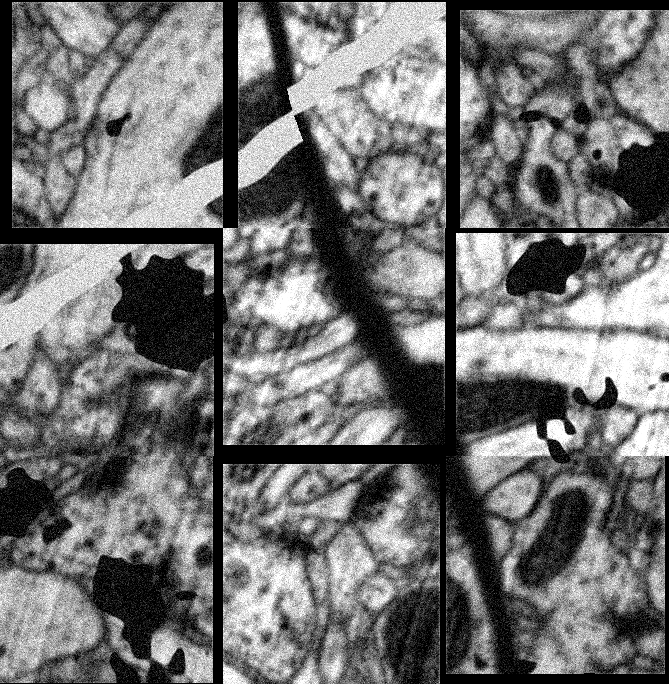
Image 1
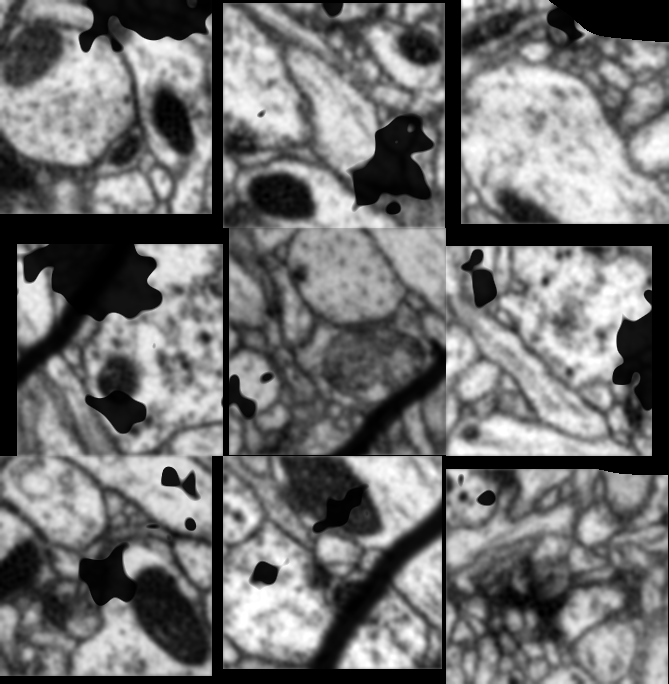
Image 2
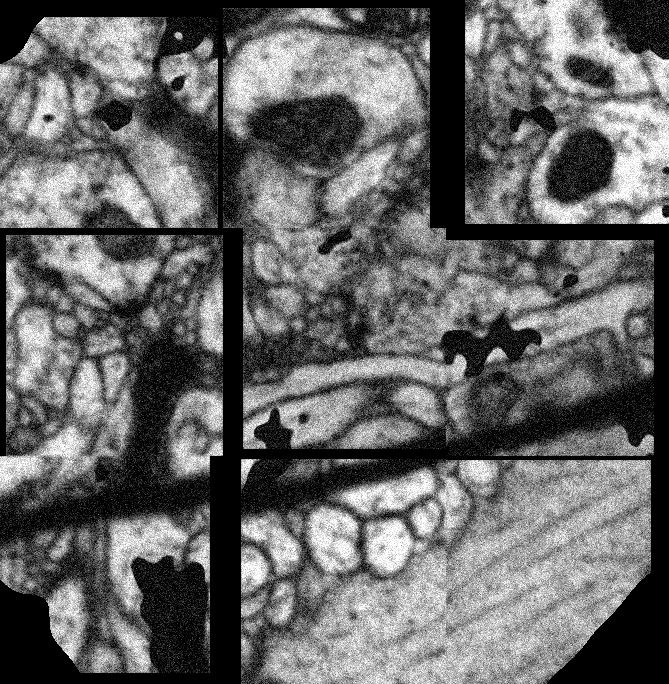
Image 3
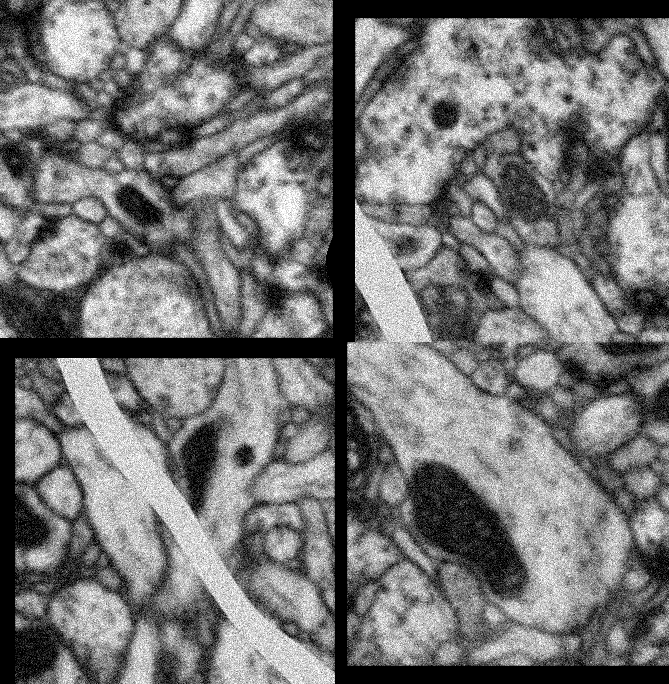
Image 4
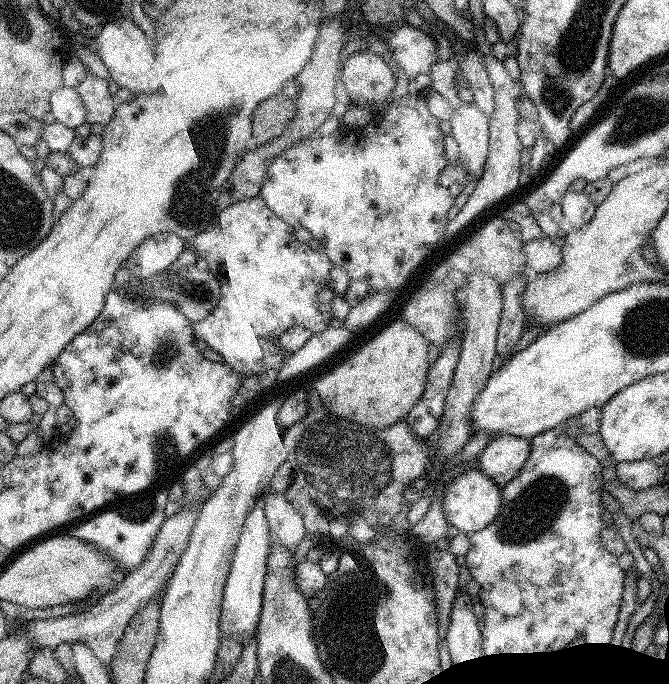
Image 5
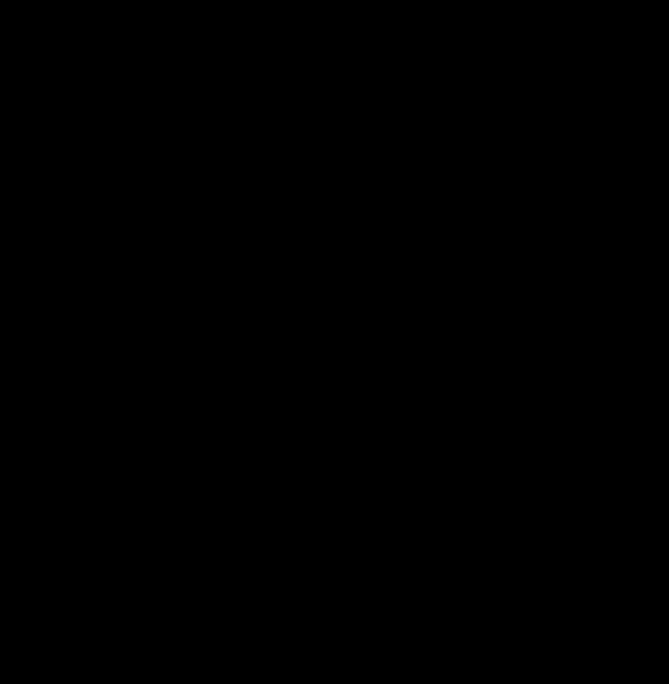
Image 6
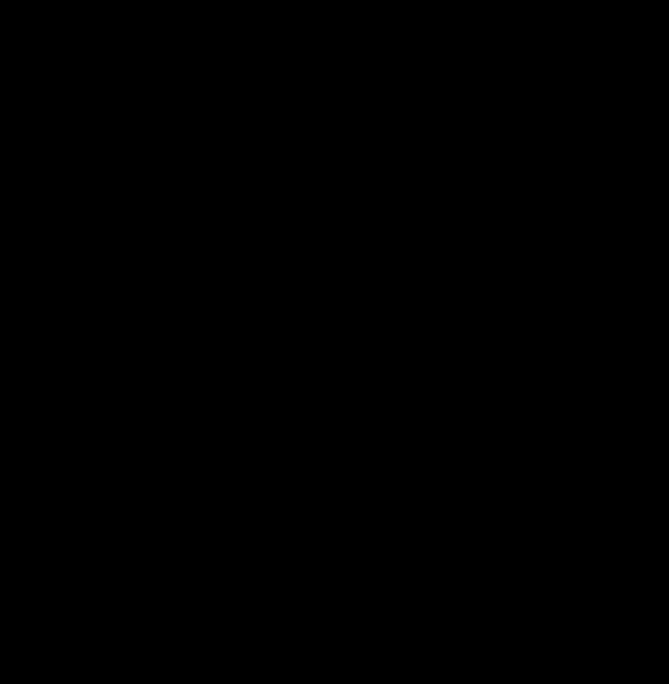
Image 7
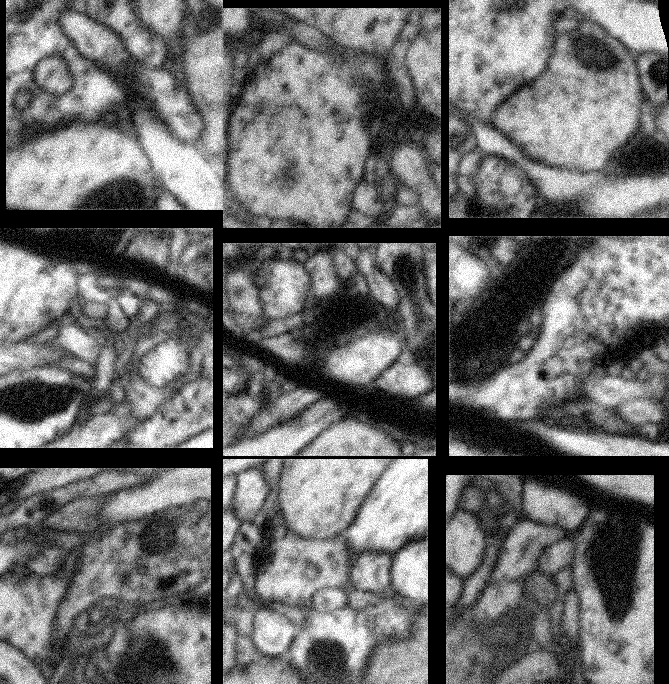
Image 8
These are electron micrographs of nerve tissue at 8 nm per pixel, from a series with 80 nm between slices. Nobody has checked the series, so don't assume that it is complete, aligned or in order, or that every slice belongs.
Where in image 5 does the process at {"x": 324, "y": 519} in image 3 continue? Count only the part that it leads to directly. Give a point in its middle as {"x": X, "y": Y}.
{"x": 504, "y": 459}

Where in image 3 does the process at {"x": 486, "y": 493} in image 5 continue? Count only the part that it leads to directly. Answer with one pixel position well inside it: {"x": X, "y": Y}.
{"x": 385, "y": 546}

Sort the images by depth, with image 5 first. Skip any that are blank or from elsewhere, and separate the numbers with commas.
5, 2, 4, 1, 8, 3

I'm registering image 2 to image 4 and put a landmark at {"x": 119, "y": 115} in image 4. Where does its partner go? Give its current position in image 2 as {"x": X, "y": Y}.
{"x": 501, "y": 658}

